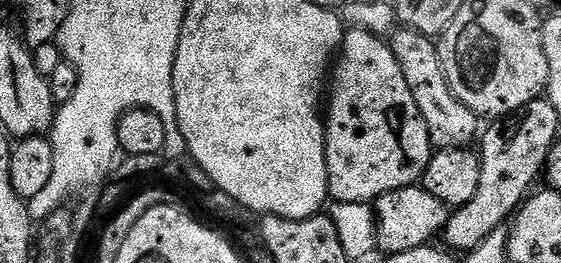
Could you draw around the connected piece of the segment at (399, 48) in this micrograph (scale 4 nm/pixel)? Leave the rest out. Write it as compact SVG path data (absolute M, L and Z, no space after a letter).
M399 26L390 33L389 43L405 74L405 82L409 82L409 90L425 118L432 145L436 149L468 147L472 143L470 140L474 141L480 131L481 120L473 110L469 110L469 106L461 103L457 94L453 94L439 61L436 41L411 28Z

